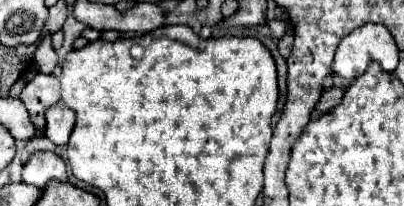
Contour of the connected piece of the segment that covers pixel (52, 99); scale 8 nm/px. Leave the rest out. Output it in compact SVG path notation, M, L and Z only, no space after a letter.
M37 73L23 89L21 101L25 103L31 123L35 125L35 135L43 137L45 135L45 113L49 107L57 105L61 99L61 89L59 81L53 75Z

